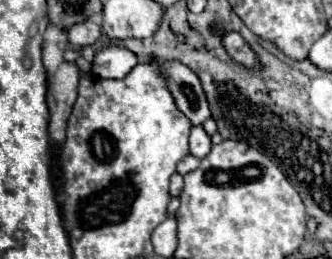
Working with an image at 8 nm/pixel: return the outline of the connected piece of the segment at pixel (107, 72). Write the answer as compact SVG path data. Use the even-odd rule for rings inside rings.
M111 45L95 55L91 63L91 73L101 79L123 79L135 65L137 65L135 53L131 53L125 47Z

